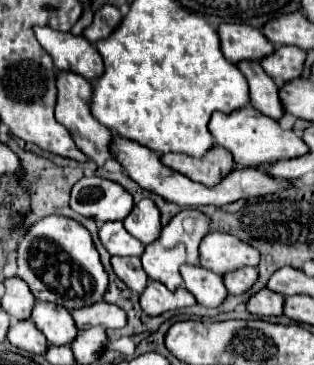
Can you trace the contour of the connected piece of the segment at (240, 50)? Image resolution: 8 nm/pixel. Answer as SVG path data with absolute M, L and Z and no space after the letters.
M220 23L218 37L224 57L232 63L238 63L242 59L258 61L274 51L274 45L260 33L260 29L250 25Z

